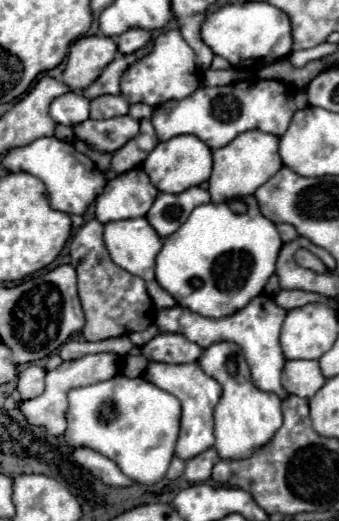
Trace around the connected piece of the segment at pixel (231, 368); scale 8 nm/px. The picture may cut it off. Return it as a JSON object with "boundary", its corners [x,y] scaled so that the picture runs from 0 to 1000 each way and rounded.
{"boundary":[[[637,656],[596,676],[584,699],[655,741],[655,764],[631,787],[631,860],[643,864],[649,879],[726,879],[755,860],[796,848],[832,814],[826,764],[814,756],[773,752],[743,737],[714,668],[684,656]]]}

